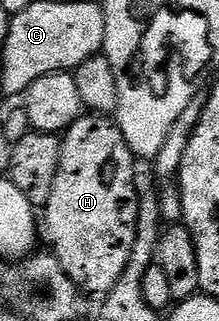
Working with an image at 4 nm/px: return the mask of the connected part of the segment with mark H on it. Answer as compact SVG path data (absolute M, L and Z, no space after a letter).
M92 112L77 118L69 129L60 135L59 172L55 172L55 184L51 196L43 208L43 230L49 233L51 252L63 264L63 272L71 276L78 290L86 296L108 296L119 284L137 235L137 189L133 179L135 155L123 140L116 121Z

